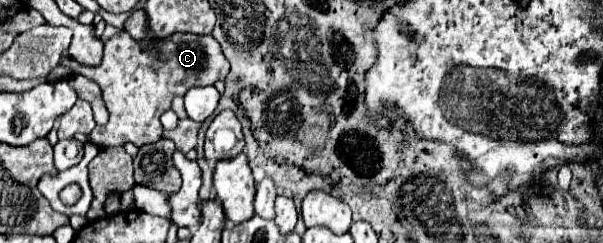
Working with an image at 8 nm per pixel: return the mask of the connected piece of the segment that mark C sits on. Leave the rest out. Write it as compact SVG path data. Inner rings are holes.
M122 30L106 42L104 60L98 68L78 68L78 64L70 64L68 56L62 58L60 64L70 66L78 74L86 74L102 88L102 98L110 118L104 126L96 126L90 134L90 140L96 146L108 148L124 146L128 142L134 146L154 144L162 134L160 116L170 108L174 96L184 96L192 86L208 86L228 76L228 60L212 36L170 36L170 40L162 40L160 52L166 62L146 56L146 52L138 48L138 42Z

